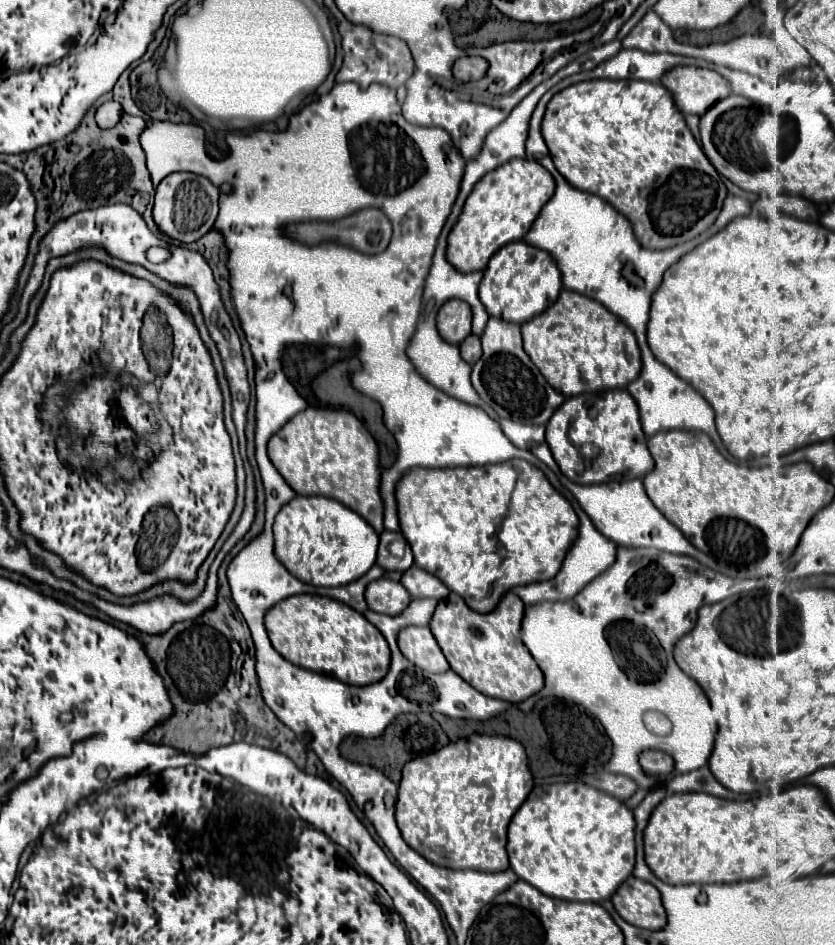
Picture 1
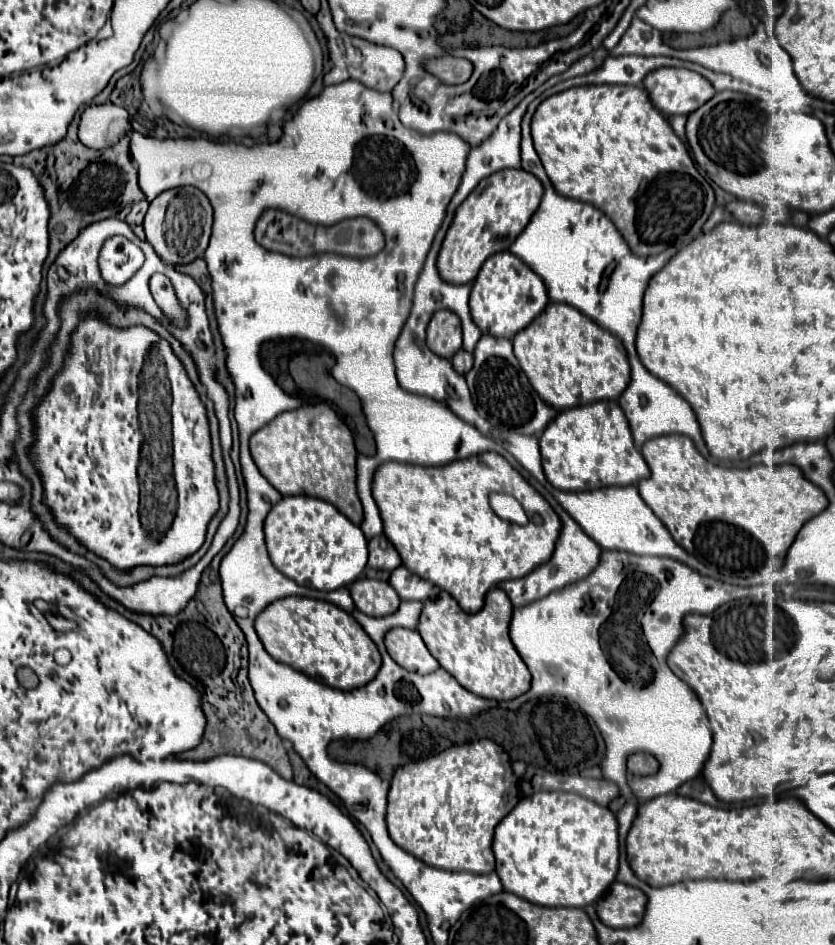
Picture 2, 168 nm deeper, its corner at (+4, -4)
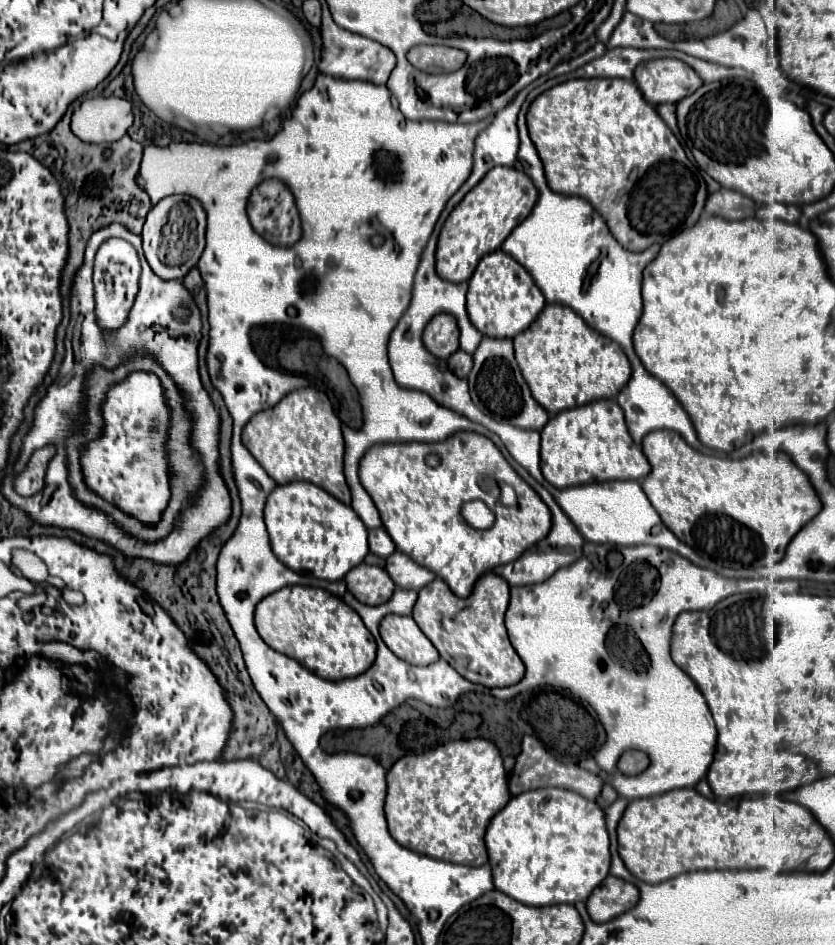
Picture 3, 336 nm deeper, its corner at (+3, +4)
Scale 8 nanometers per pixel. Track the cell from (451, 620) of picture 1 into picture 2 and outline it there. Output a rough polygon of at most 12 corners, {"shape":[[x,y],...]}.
{"shape":[[424,601],[428,651],[464,689],[510,701],[532,677],[510,641],[512,603],[478,613]]}

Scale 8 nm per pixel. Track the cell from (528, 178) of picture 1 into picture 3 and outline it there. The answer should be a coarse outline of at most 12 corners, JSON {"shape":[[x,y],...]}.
{"shape":[[493,167],[451,211],[437,275],[469,281],[537,203],[533,181]]}

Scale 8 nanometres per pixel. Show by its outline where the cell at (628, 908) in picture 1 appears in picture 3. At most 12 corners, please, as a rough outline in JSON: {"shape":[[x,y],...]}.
{"shape":[[607,877],[587,899],[605,923],[639,901],[635,885]]}

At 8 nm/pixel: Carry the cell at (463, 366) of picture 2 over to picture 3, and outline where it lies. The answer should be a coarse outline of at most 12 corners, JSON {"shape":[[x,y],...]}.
{"shape":[[455,351],[447,359],[453,375],[467,379],[473,357],[465,351]]}

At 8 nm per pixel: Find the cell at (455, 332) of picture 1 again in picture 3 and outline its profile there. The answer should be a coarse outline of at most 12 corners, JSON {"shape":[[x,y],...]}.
{"shape":[[447,313],[423,331],[423,345],[439,359],[459,349],[459,329]]}

